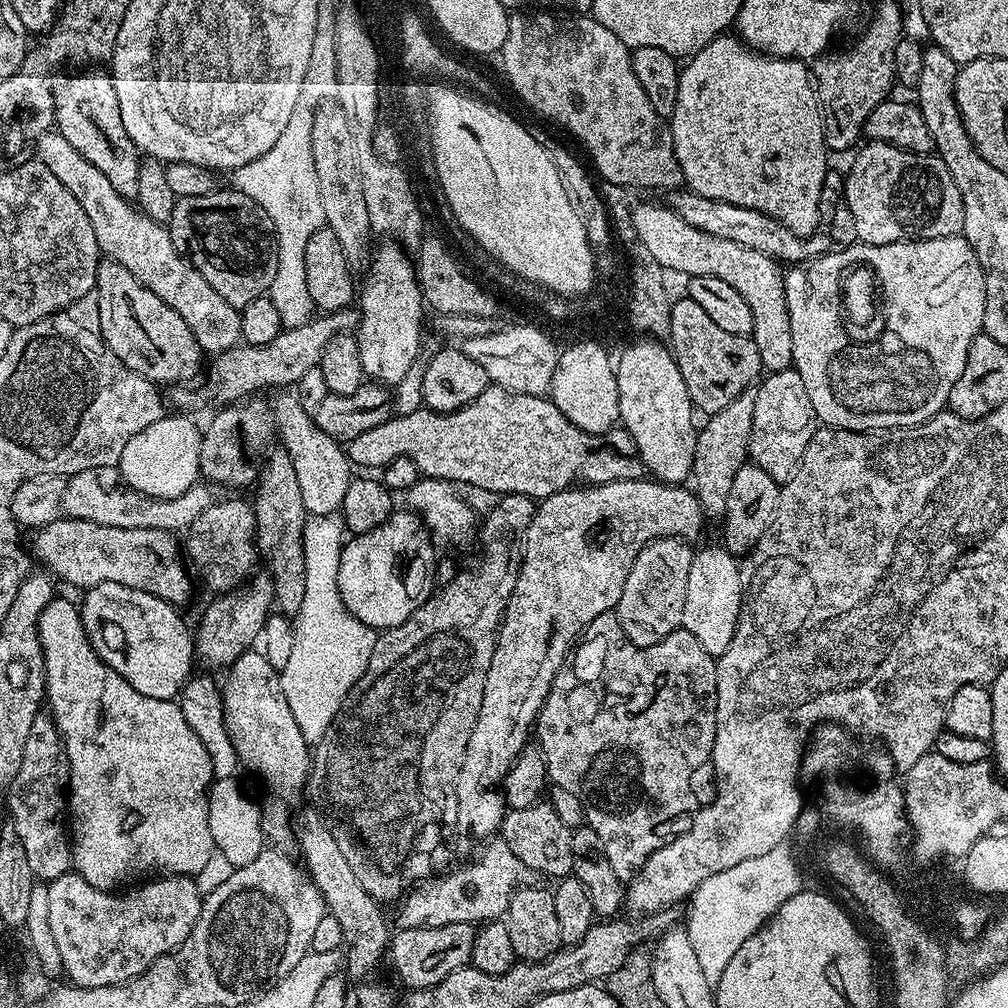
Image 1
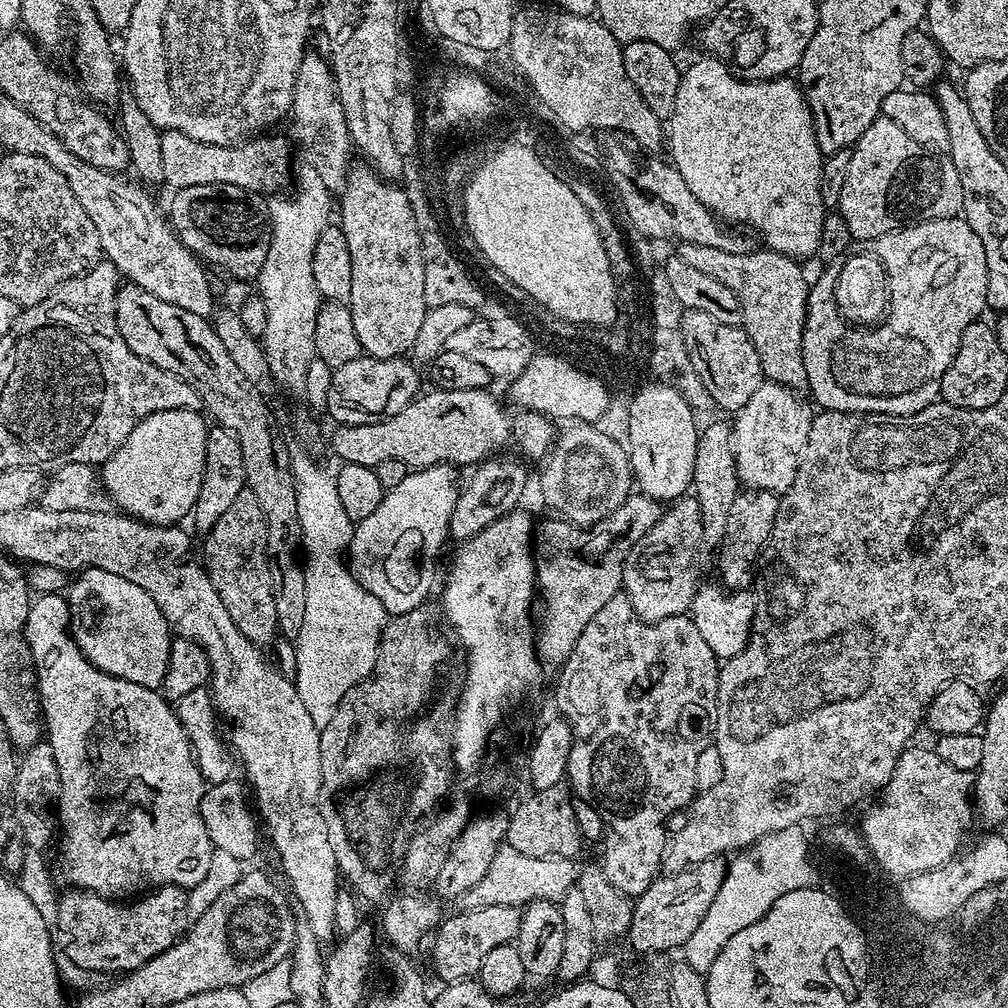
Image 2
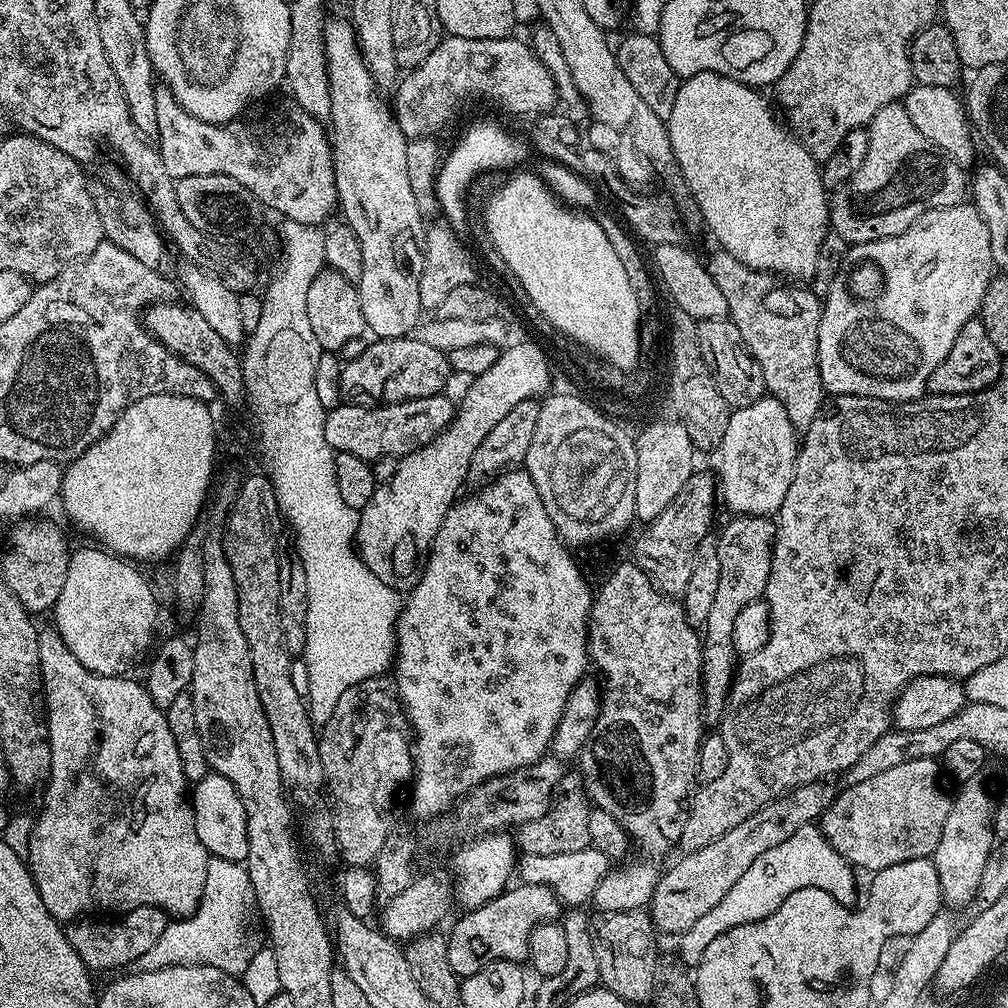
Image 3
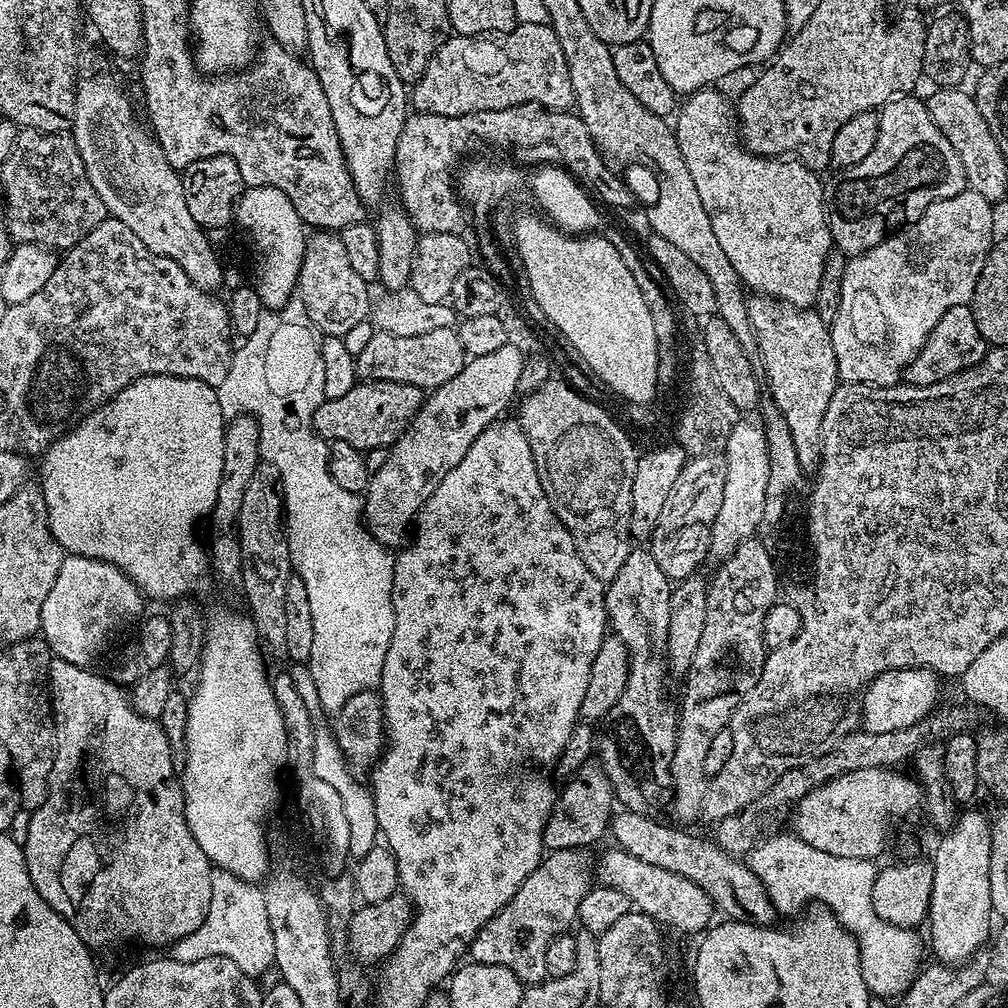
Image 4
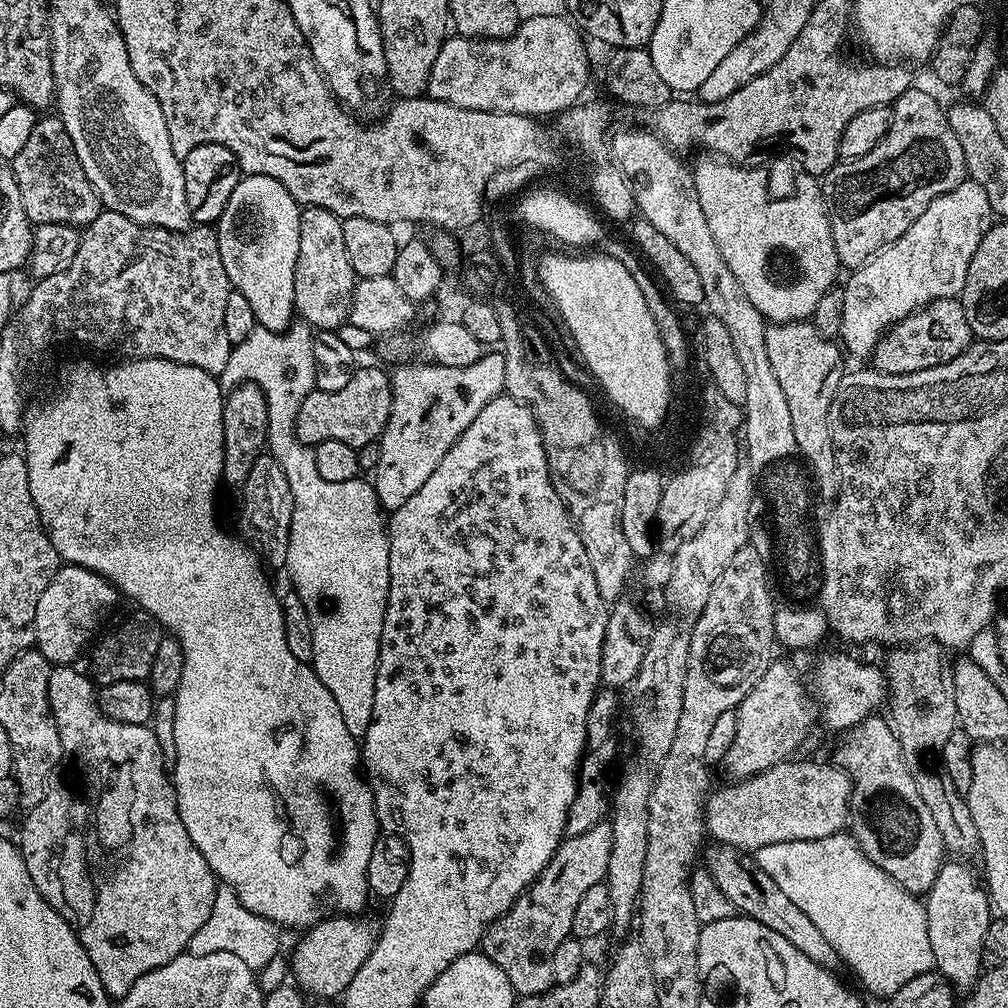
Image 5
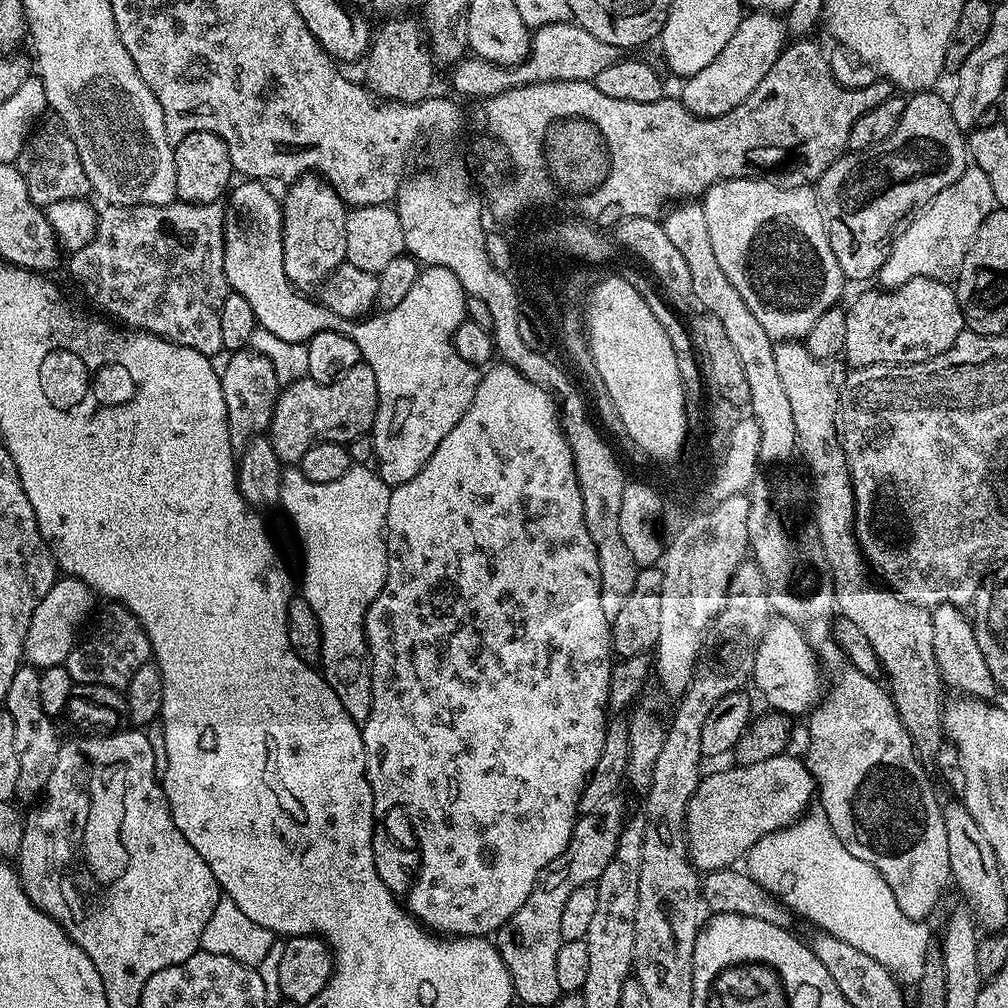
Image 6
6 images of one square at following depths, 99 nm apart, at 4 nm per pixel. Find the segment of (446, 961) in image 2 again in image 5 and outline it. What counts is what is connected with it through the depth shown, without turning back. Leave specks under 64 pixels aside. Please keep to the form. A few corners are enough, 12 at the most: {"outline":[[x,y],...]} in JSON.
{"outline":[[611,823],[560,842],[484,932],[517,997],[552,988],[550,958],[607,877]]}

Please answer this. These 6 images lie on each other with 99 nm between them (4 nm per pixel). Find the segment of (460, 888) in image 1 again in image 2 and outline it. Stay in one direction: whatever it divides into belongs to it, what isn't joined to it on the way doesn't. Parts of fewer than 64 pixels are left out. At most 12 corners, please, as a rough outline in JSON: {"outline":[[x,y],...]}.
{"outline":[[501,844],[464,908],[558,902],[575,859],[533,858]]}

